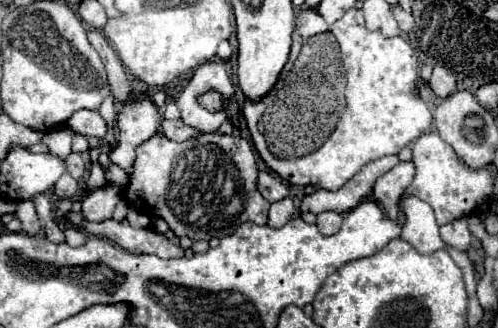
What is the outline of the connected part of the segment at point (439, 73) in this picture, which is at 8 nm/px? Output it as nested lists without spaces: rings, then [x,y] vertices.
[[[435,65],[433,67],[431,79],[429,79],[429,87],[433,89],[433,93],[437,97],[447,97],[453,91],[456,91],[456,75],[455,73],[444,65]]]

